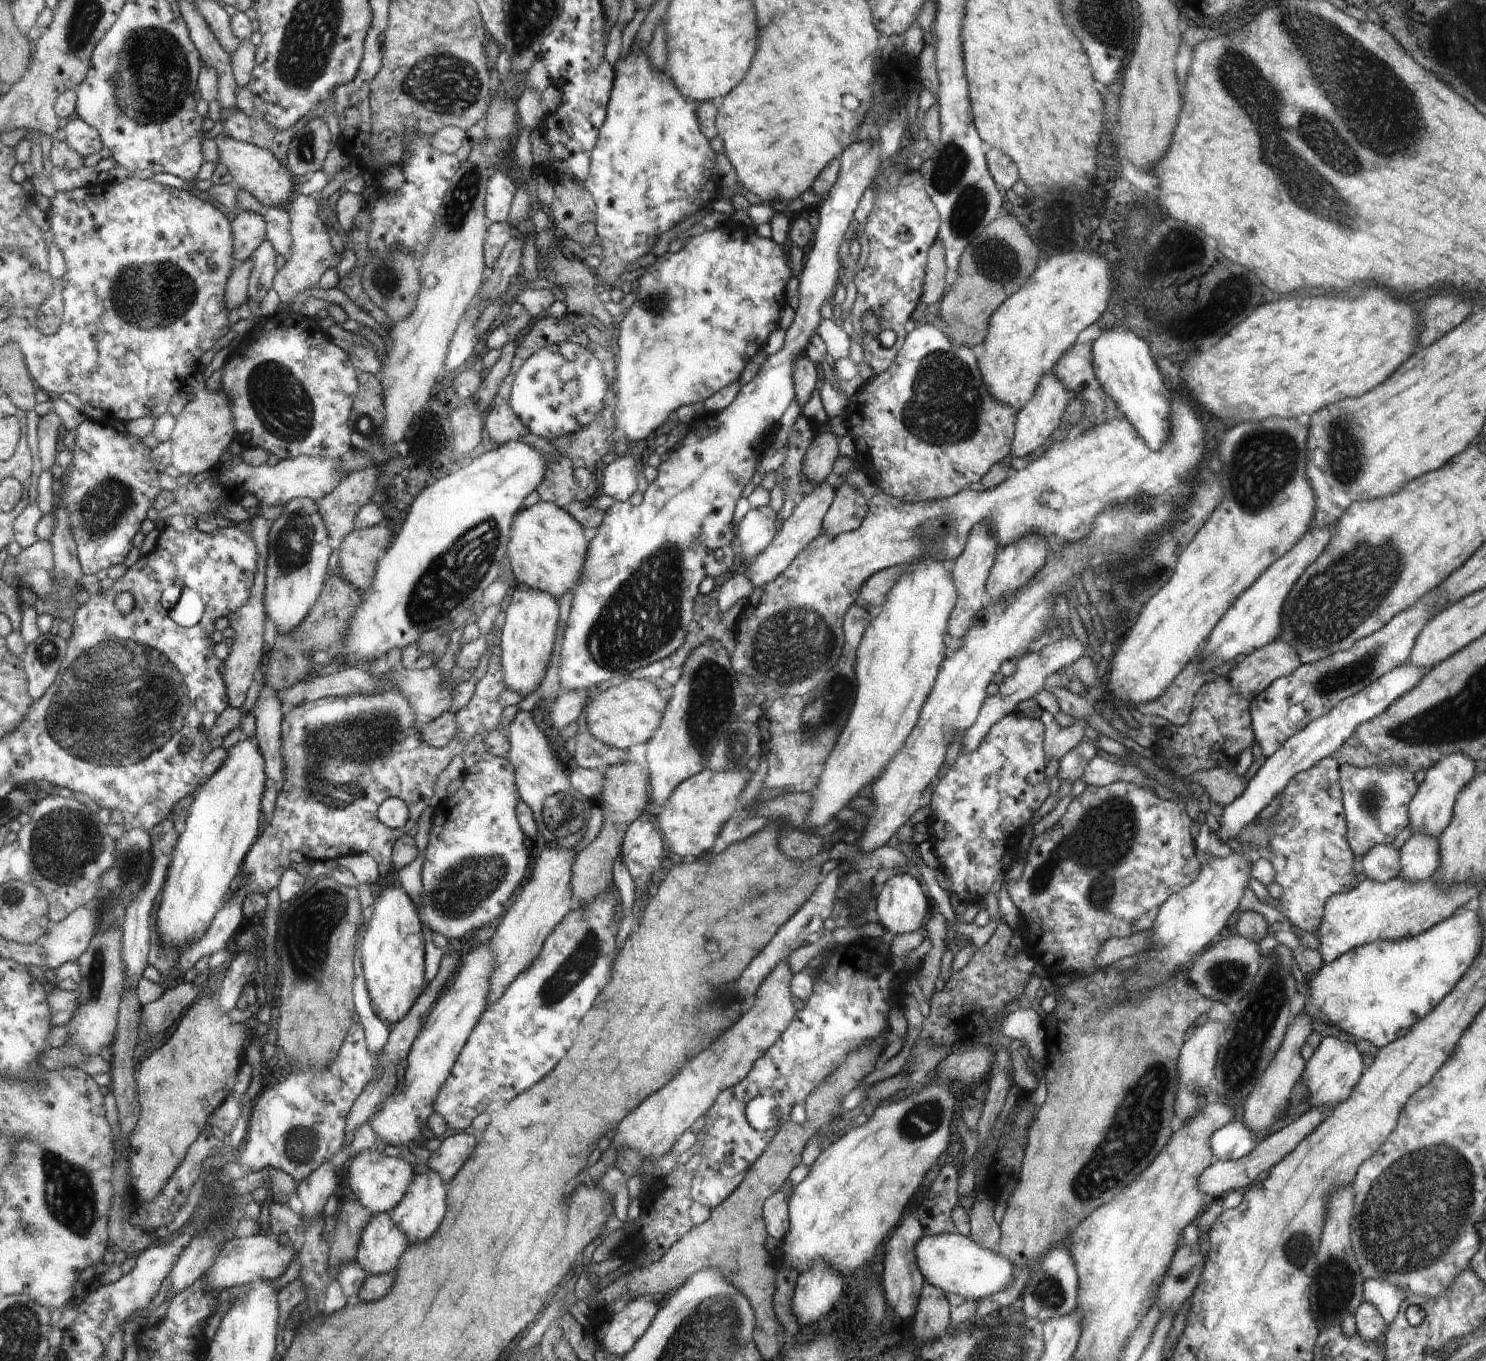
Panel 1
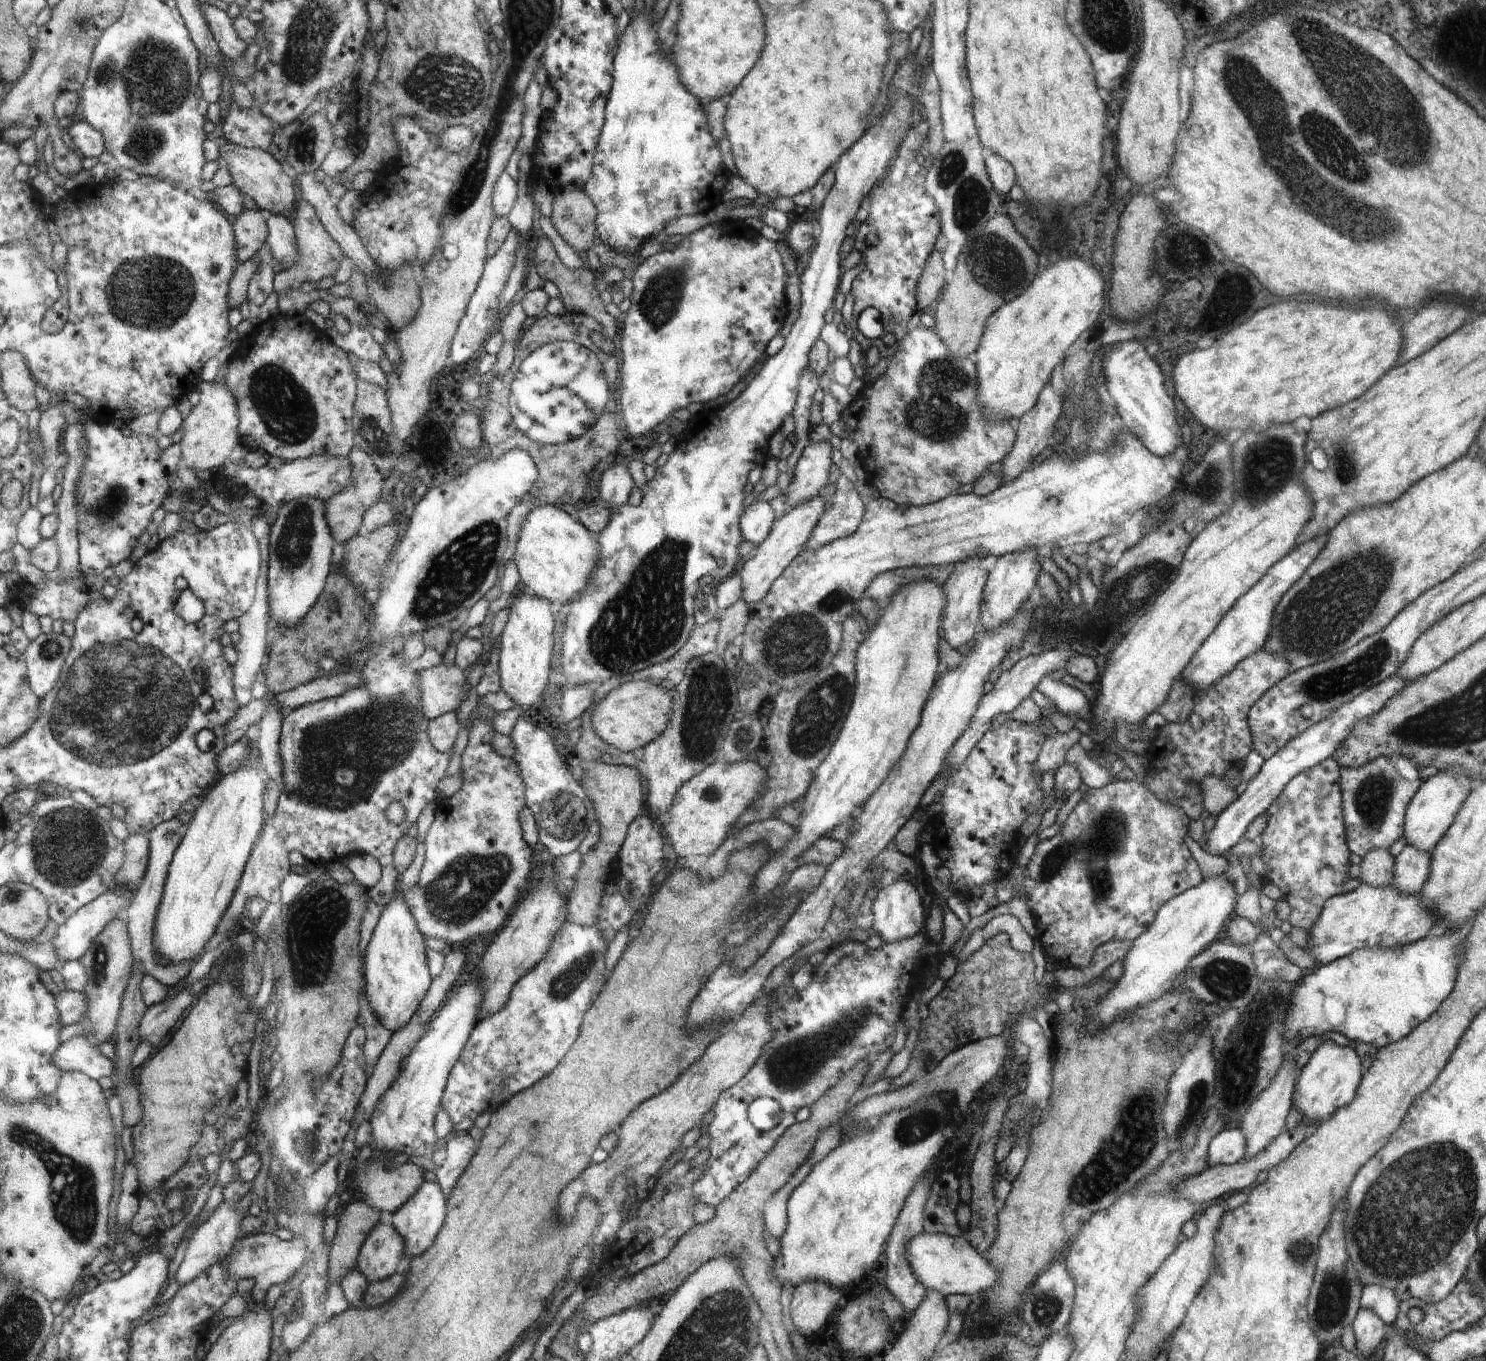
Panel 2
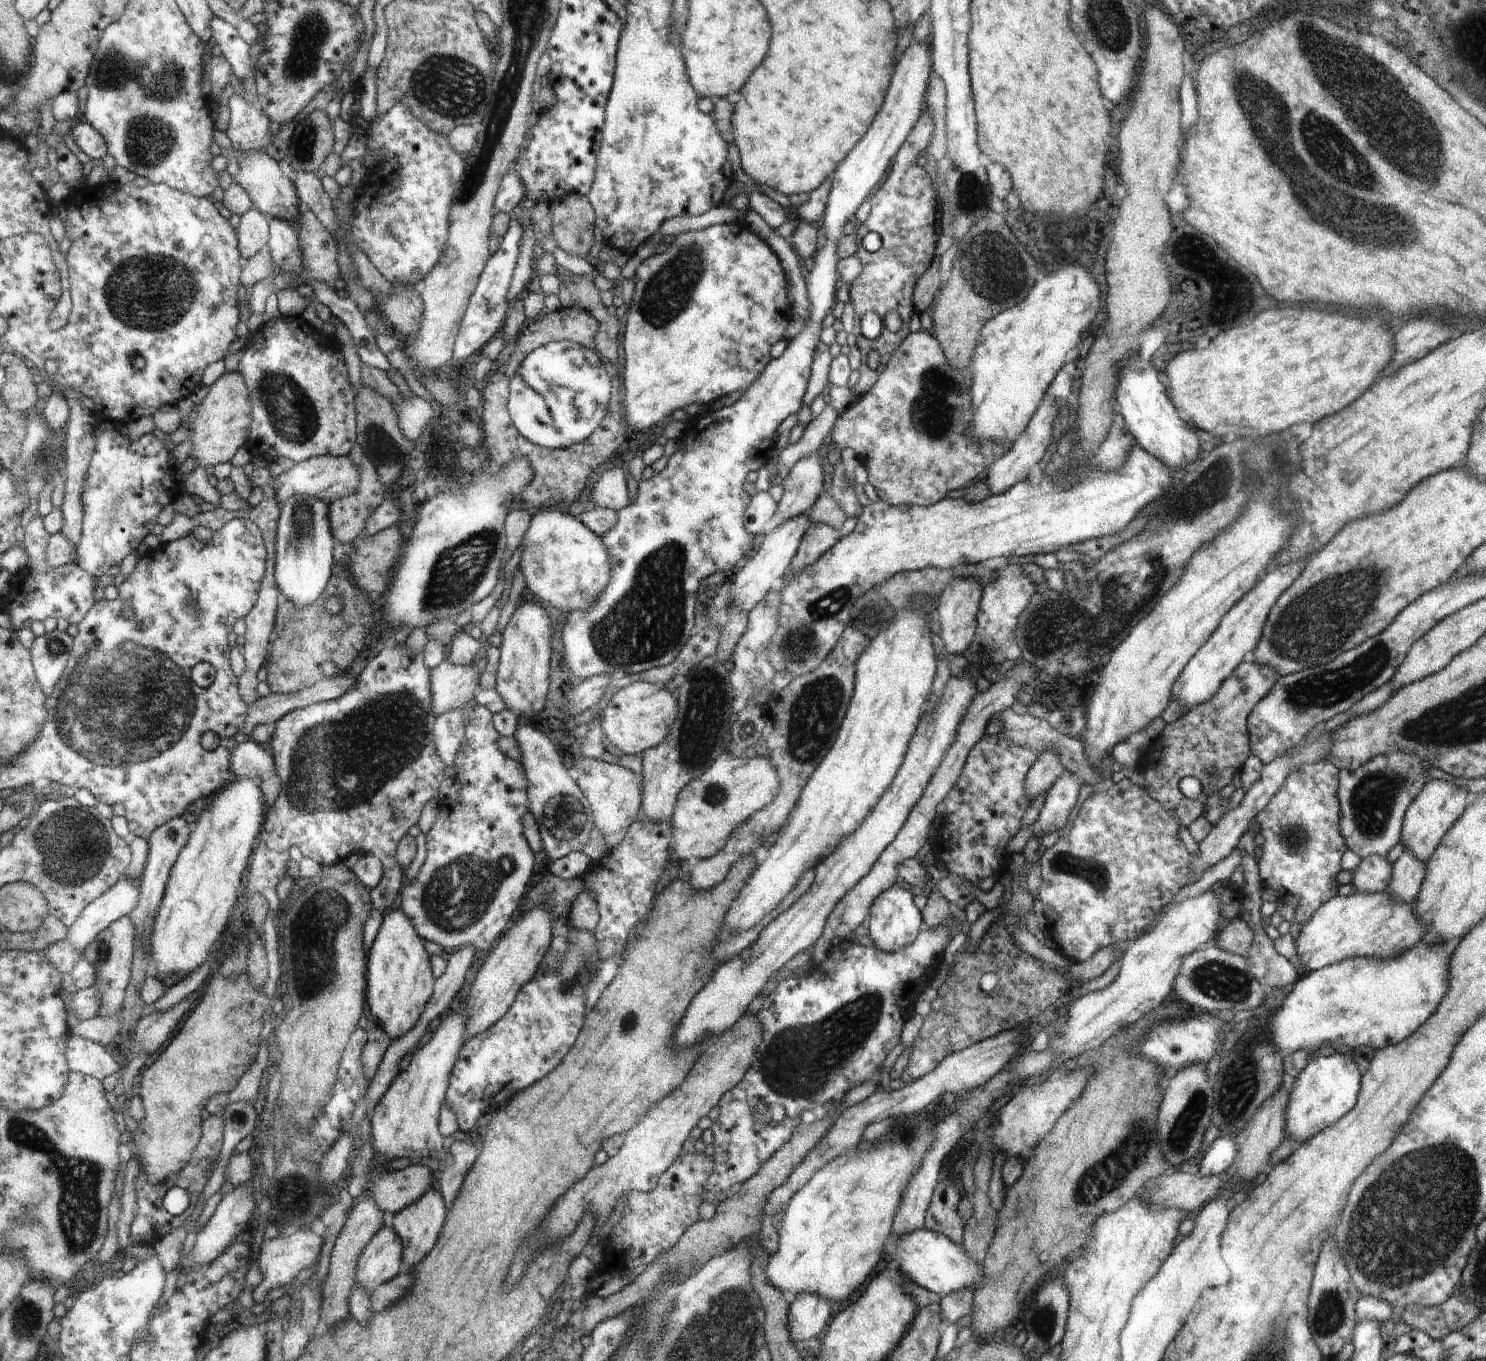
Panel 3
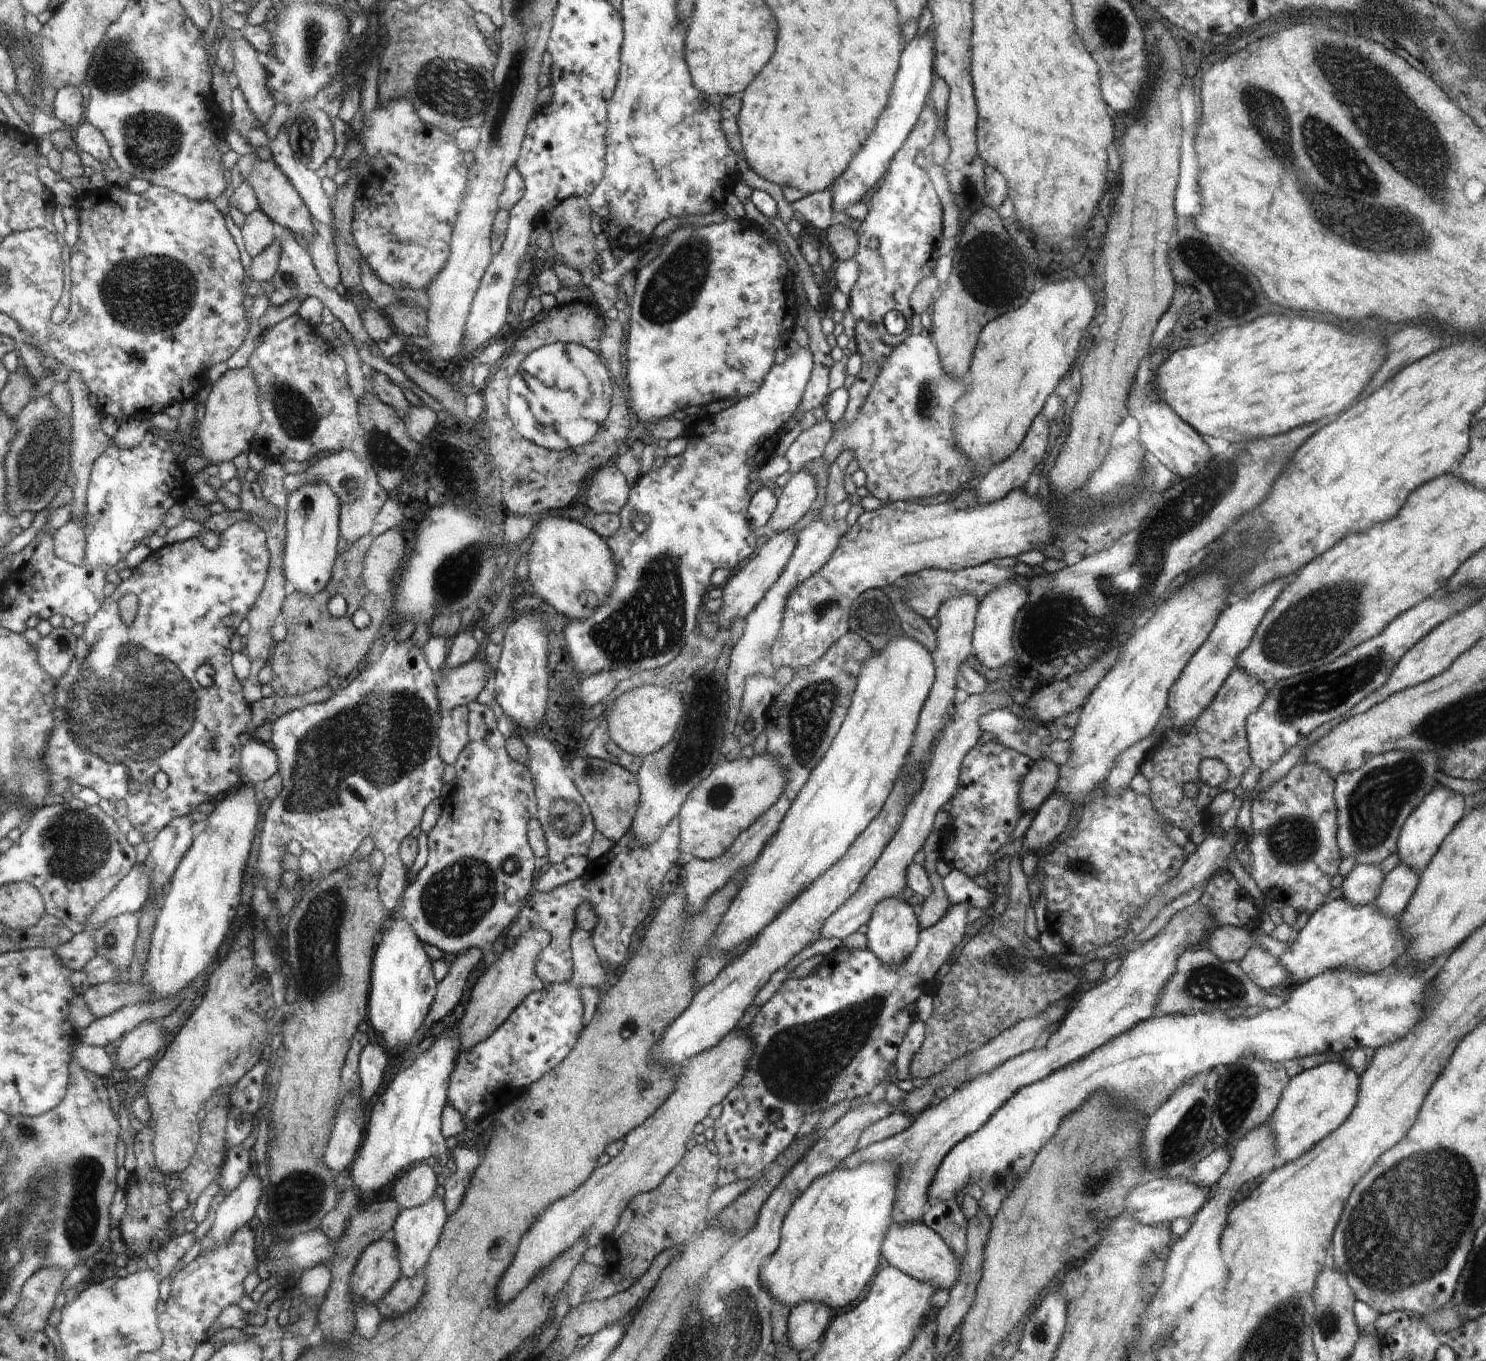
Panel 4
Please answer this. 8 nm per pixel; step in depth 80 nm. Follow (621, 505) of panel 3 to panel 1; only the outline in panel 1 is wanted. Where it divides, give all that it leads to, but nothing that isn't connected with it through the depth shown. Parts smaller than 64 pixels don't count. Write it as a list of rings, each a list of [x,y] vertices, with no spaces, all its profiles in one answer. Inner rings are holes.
[[[631,454],[609,463],[603,473],[603,494],[616,501],[628,501],[637,490],[636,463]]]

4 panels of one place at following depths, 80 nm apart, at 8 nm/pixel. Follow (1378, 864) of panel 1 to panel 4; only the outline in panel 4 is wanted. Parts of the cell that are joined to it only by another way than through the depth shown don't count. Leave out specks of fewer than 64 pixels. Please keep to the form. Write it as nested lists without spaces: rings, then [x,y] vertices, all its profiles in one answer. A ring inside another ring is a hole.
[[[1356,865],[1343,880],[1342,898],[1355,908],[1372,905],[1380,892],[1384,877],[1379,865]]]

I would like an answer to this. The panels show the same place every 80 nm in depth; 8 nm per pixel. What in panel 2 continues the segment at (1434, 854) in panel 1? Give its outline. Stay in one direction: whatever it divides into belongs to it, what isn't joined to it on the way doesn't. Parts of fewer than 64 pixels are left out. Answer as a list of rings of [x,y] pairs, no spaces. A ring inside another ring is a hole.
[[[1406,844],[1395,857],[1395,876],[1393,886],[1402,894],[1421,894],[1430,876],[1432,858],[1430,852],[1420,852],[1412,844]]]

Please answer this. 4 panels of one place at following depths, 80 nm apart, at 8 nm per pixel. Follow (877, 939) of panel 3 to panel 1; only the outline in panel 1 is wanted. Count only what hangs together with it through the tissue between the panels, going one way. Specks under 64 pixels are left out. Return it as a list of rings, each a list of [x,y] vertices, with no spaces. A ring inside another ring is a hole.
[[[891,872],[875,897],[878,923],[886,931],[895,934],[915,933],[922,926],[922,920],[928,912],[928,900],[912,876]]]

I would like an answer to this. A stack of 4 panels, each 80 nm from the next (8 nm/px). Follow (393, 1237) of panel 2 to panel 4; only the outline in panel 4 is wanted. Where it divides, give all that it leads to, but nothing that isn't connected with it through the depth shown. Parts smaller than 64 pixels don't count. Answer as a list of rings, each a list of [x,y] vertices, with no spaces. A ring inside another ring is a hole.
[[[376,1240],[358,1258],[352,1274],[354,1297],[376,1305],[401,1275],[400,1251],[395,1242]]]

